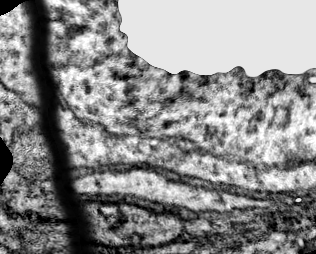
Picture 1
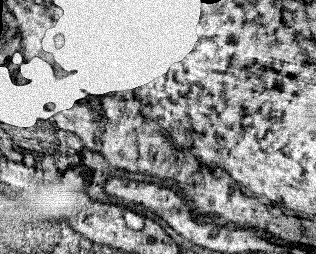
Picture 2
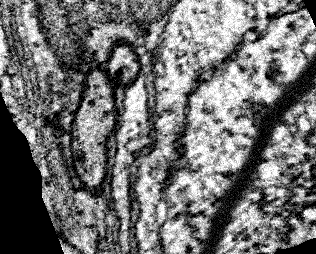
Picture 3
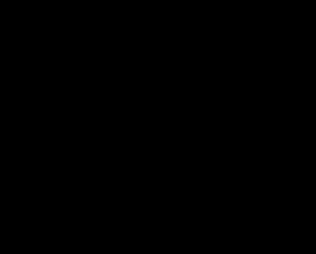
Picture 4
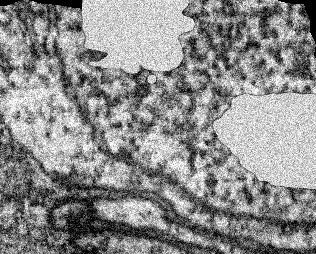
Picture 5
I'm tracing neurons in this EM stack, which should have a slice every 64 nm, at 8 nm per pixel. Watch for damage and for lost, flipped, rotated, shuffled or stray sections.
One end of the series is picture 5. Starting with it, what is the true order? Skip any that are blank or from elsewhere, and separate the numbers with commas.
5, 3, 1, 2

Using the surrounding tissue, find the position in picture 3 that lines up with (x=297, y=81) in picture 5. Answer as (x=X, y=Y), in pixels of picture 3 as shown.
(x=268, y=233)

